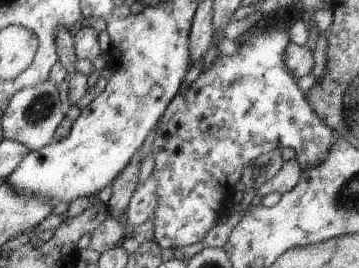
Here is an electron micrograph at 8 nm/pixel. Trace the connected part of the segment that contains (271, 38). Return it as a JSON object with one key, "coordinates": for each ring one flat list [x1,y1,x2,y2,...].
{"coordinates":[[282,17,268,26,248,30,238,42,236,54,225,56,218,53,210,66,190,86,180,90,167,106,156,125,156,137,149,152,155,162,153,174,158,180,158,206,153,229,154,240,160,248,176,249,204,240,208,231,224,220,224,212,238,197,234,187,240,182,242,170,259,156,288,146,295,151,296,162,302,170,310,170,328,158,337,139,336,132,316,116,308,92,298,86,298,80,284,64,288,44,290,33]]}

